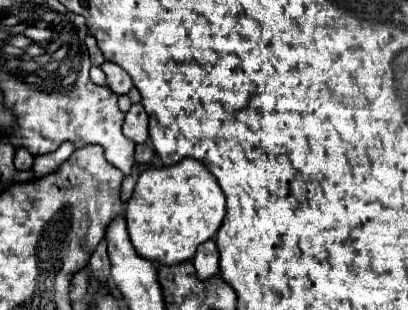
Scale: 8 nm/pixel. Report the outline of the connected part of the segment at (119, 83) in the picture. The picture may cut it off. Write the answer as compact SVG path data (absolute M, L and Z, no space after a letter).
M104 62L100 66L104 70L104 74L108 76L108 88L112 88L112 92L116 94L126 94L132 88L132 78L128 76L128 72L124 72L124 68L120 68L118 64L112 62Z

